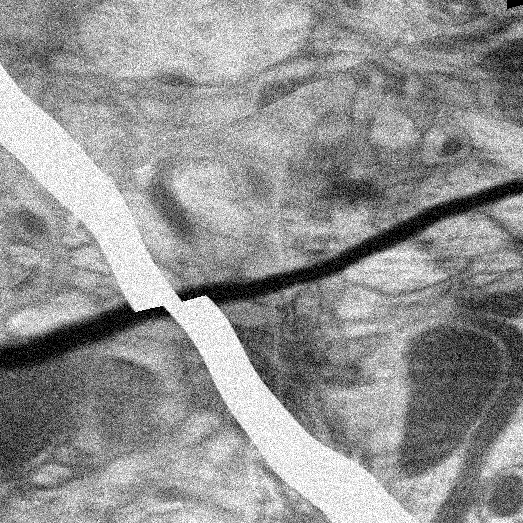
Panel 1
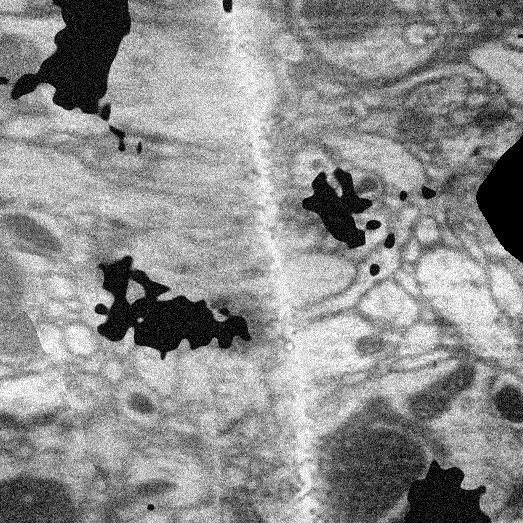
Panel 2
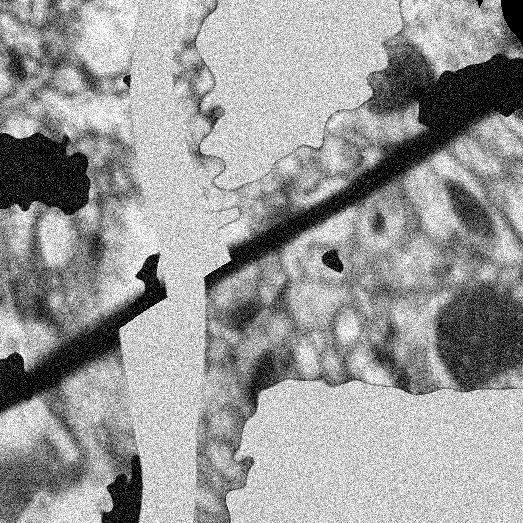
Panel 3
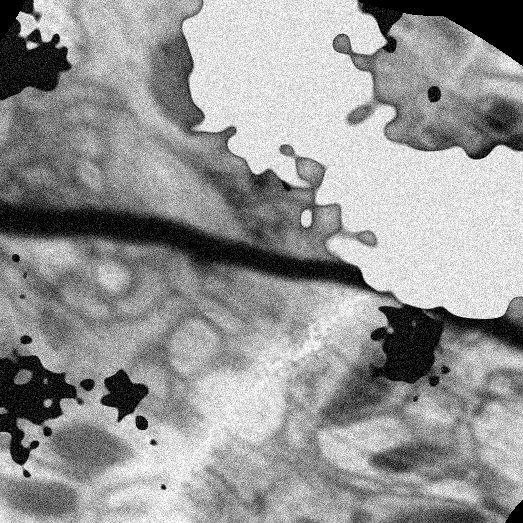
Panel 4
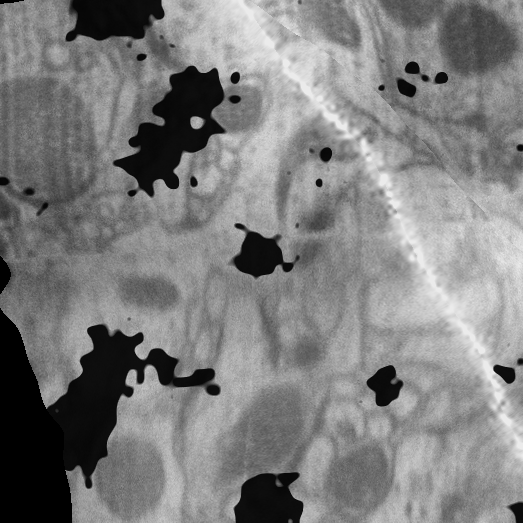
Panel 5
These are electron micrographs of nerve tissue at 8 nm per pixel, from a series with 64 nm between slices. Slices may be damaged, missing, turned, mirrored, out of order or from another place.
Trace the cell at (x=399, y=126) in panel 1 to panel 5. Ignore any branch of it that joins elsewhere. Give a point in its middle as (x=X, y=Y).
(x=205, y=178)

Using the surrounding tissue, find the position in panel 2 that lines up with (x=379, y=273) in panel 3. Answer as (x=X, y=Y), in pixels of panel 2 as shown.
(x=104, y=393)

